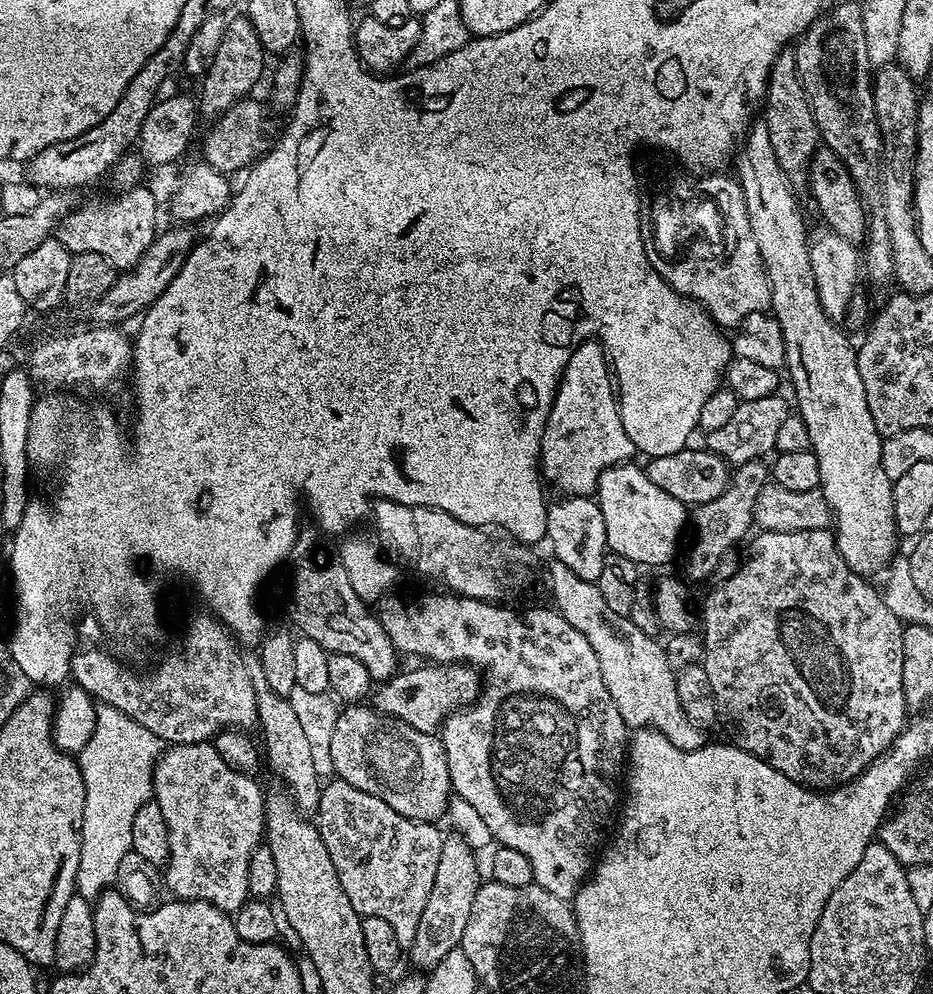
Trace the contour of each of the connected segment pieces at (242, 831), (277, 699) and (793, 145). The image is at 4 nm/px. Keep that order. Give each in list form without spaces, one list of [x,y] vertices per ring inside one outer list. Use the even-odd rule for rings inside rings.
[[[205,742],[203,744],[178,744],[169,747],[167,751],[161,755],[156,761],[156,769],[152,771],[152,794],[154,803],[162,810],[162,816],[166,822],[166,830],[168,831],[168,859],[162,868],[162,884],[172,891],[171,895],[177,900],[201,900],[202,902],[210,902],[214,906],[218,906],[224,912],[235,914],[248,903],[250,897],[248,894],[248,875],[250,874],[250,858],[254,854],[254,850],[261,847],[262,841],[266,836],[264,827],[264,797],[265,793],[260,792],[260,788],[255,784],[253,777],[247,772],[239,772],[230,766],[226,766],[226,762],[222,762],[222,758],[218,754],[215,743]]]
[[[252,658],[247,661],[248,673],[254,686],[256,705],[258,706],[258,732],[268,739],[266,744],[266,762],[284,779],[283,787],[286,789],[296,807],[301,810],[319,809],[321,777],[314,770],[314,758],[310,755],[310,741],[294,715],[294,706],[290,706],[287,697],[274,694],[270,690],[270,682],[266,682],[266,674],[262,674],[259,659]]]
[[[795,51],[780,52],[778,58],[772,63],[772,73],[768,75],[766,107],[763,112],[762,122],[768,128],[770,146],[774,146],[774,154],[778,158],[782,170],[787,172],[793,189],[803,189],[806,184],[808,167],[814,158],[816,149],[821,147],[822,141],[816,119],[810,110],[810,102],[806,98],[800,76],[796,72]]]

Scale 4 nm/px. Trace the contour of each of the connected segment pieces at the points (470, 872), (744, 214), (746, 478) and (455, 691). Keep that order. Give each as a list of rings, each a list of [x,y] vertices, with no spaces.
[[[459,834],[449,835],[442,846],[442,854],[438,858],[438,874],[434,874],[434,887],[430,890],[430,898],[426,898],[426,910],[422,910],[422,919],[418,922],[418,934],[414,934],[414,942],[410,949],[410,964],[421,973],[432,971],[450,950],[459,948],[462,934],[466,931],[466,922],[470,922],[470,906],[474,906],[476,889],[482,883],[480,872],[476,869],[477,853]]]
[[[738,198],[738,212],[734,218],[728,218],[732,228],[738,228],[736,235],[736,256],[732,256],[732,264],[727,270],[721,272],[689,272],[679,274],[667,273],[668,285],[681,296],[689,297],[696,301],[701,308],[707,310],[712,319],[721,329],[735,329],[750,314],[767,312],[772,307],[772,287],[762,262],[762,254],[758,250],[758,242],[754,238],[754,230],[750,226],[748,211],[744,205],[744,198]]]
[[[757,458],[735,465],[726,490],[722,490],[722,494],[718,494],[718,498],[714,498],[709,504],[695,505],[690,520],[691,523],[696,523],[696,541],[688,552],[688,561],[684,564],[685,573],[683,572],[689,581],[704,580],[711,572],[715,573],[720,561],[729,555],[732,547],[744,535],[747,537],[753,531],[754,502],[758,502],[758,494],[762,494],[765,484],[770,480],[769,465],[764,463],[763,459]]]
[[[461,663],[420,667],[424,668],[397,671],[395,676],[383,681],[375,689],[374,707],[383,716],[393,716],[414,730],[436,734],[452,713],[477,703],[482,692],[482,676],[479,671]]]

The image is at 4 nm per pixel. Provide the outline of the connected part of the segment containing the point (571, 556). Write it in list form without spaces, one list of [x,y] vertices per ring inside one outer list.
[[[564,496],[548,504],[548,534],[552,540],[551,555],[562,566],[570,566],[583,580],[595,581],[602,574],[605,556],[609,555],[606,538],[606,518],[602,518],[599,503],[592,496]]]

